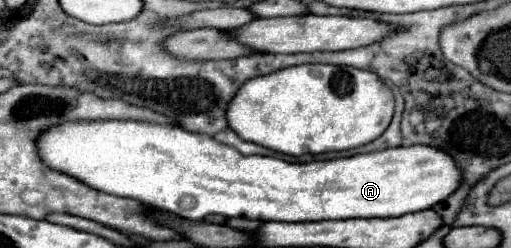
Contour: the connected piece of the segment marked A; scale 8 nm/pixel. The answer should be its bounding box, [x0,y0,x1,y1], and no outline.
[37,120,461,222]

